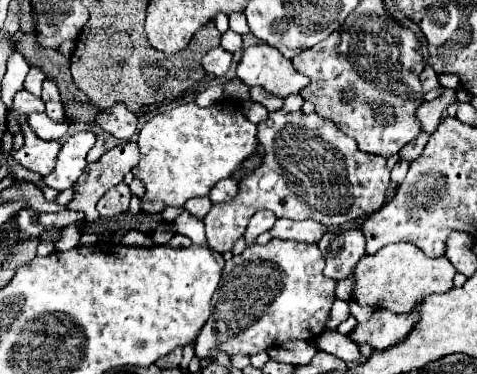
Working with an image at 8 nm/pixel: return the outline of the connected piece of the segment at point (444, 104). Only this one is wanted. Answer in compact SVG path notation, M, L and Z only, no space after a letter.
M445 89L437 99L429 101L429 103L423 103L419 109L417 109L417 117L421 121L421 129L427 131L427 133L433 133L437 129L437 125L441 123L441 113L457 101L457 95L453 89Z

